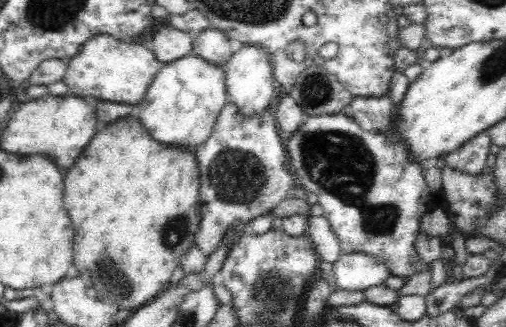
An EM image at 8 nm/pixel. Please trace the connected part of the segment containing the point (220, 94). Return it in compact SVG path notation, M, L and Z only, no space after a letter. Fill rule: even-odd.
M192 54L179 58L157 72L144 100L138 104L139 112L135 117L155 142L195 152L209 138L217 116L228 102L224 80L223 68L207 64Z

